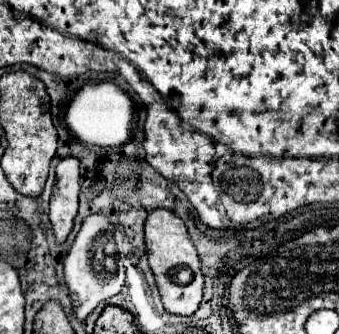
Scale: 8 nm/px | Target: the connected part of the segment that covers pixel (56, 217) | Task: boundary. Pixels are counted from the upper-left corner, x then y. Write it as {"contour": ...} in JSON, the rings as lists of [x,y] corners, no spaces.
{"contour":[[[65,158],[57,164],[57,182],[49,206],[49,220],[53,224],[57,244],[63,244],[73,228],[79,208],[79,178],[81,174],[77,158]]]}

